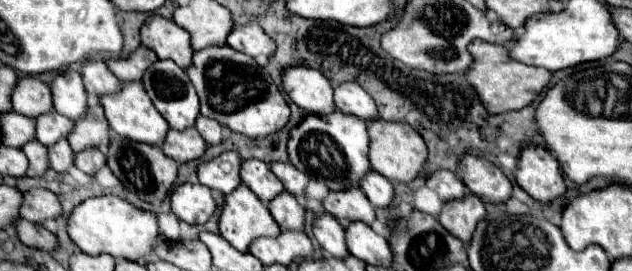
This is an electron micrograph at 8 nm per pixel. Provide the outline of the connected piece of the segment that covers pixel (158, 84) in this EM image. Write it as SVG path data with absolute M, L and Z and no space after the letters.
M156 60L154 64L150 64L150 68L144 72L142 76L142 84L144 90L148 92L152 104L156 106L156 110L164 116L164 120L176 128L176 130L184 130L194 126L198 114L200 114L200 106L198 106L198 96L196 90L192 86L192 82L188 80L186 70L182 70L180 66L176 66L172 60Z

